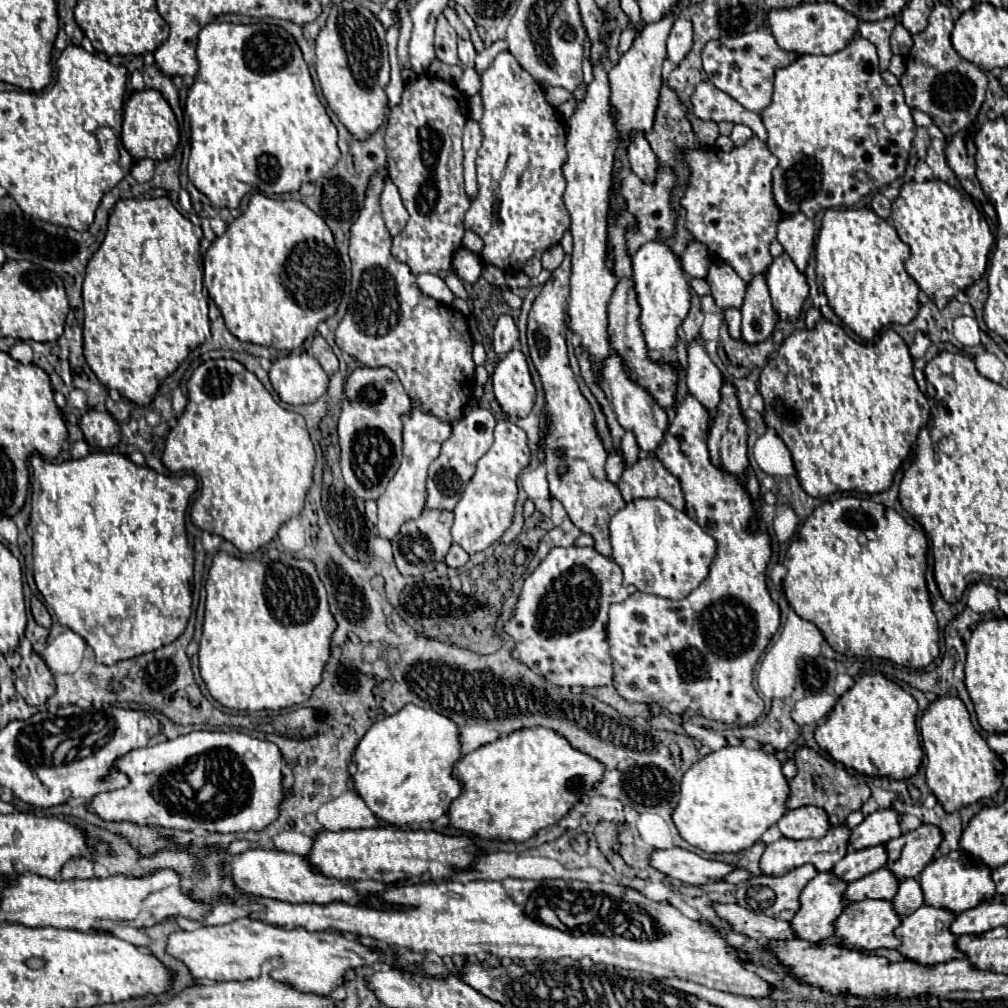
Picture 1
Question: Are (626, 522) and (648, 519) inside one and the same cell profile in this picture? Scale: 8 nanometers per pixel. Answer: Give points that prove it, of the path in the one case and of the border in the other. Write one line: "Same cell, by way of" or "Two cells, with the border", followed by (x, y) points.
Same cell, by way of (637, 520)

